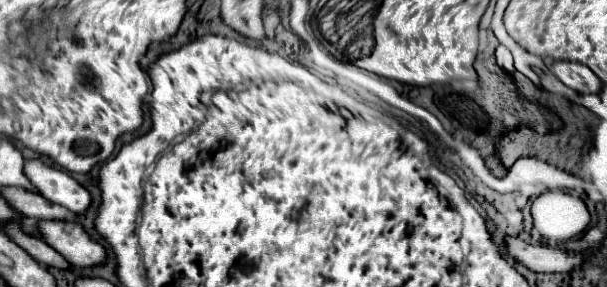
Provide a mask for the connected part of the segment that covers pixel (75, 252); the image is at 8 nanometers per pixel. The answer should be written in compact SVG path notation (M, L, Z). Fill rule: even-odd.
M37 222L39 236L77 268L99 266L107 260L105 248L77 222Z

